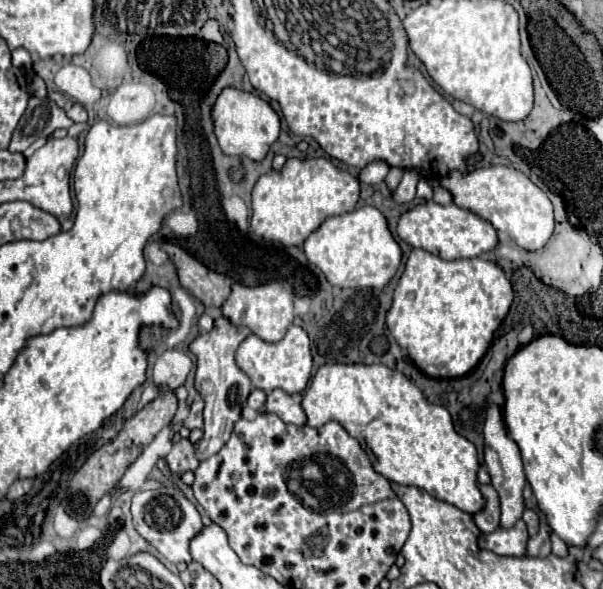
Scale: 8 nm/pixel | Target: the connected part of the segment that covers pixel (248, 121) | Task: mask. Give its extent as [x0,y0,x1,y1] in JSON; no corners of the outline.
[211,87,281,161]

